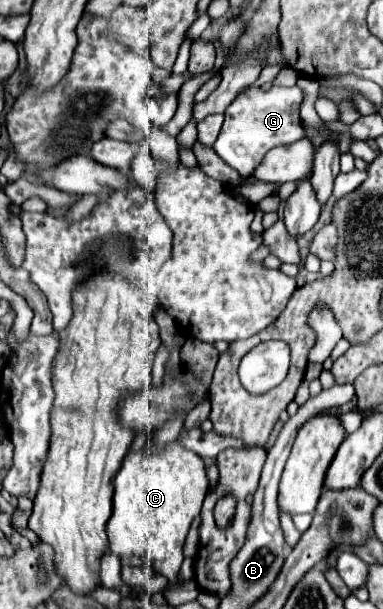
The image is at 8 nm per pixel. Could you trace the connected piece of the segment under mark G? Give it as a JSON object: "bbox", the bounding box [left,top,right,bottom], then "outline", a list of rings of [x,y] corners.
{"bbox":[212,85,306,177],"outline":[[[272,85],[268,91],[262,87],[250,87],[242,91],[242,95],[238,95],[238,99],[234,99],[234,103],[230,103],[226,109],[220,135],[212,149],[242,177],[250,177],[270,149],[278,145],[290,145],[306,137],[300,121],[300,103],[302,91],[298,87]]]}

